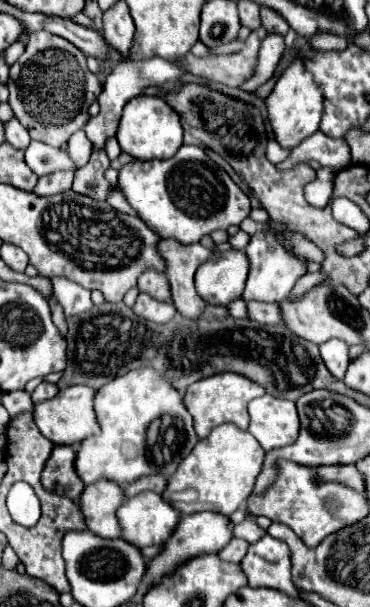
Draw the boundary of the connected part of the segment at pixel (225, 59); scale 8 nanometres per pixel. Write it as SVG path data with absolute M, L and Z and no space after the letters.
M258 28L250 32L240 52L228 56L208 56L208 58L196 58L194 54L186 54L184 60L180 62L192 74L222 82L226 86L240 86L254 76L258 64L258 50L264 38L266 30Z

